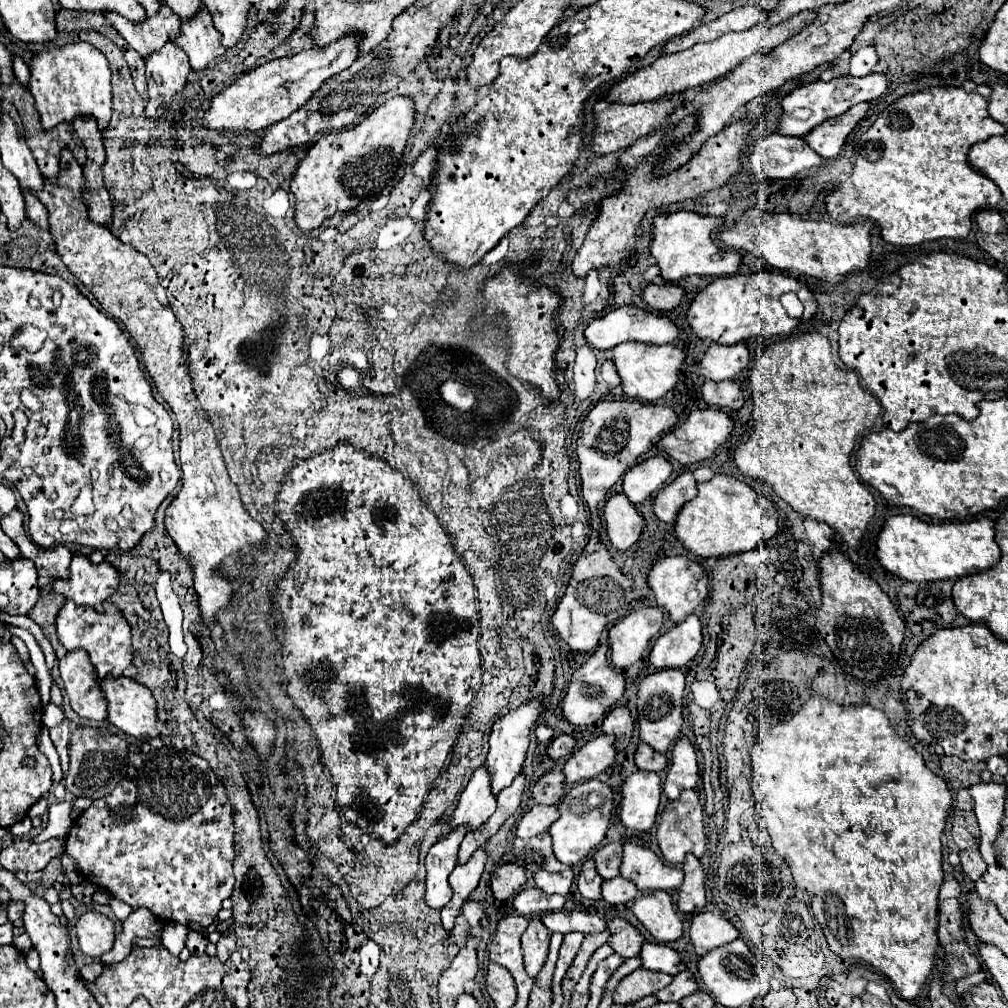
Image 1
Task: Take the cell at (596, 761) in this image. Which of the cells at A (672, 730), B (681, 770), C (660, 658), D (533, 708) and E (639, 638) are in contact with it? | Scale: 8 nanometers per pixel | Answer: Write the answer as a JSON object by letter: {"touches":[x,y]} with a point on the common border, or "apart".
{"A":"apart","B":"apart","C":"apart","D":"apart","E":"apart"}

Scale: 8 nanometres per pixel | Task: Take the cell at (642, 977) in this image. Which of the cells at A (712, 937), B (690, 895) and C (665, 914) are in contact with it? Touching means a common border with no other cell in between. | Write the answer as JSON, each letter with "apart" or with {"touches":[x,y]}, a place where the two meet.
{"A":"apart","B":"apart","C":"apart"}

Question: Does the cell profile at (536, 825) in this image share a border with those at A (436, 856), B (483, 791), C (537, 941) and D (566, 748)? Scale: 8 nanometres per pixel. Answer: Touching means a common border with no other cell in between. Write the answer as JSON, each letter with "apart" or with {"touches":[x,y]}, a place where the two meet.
{"A":"apart","B":"apart","C":"apart","D":"apart"}

